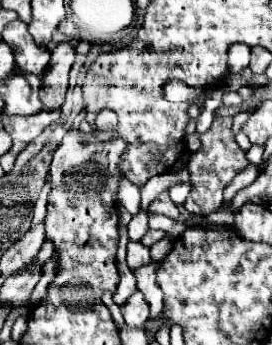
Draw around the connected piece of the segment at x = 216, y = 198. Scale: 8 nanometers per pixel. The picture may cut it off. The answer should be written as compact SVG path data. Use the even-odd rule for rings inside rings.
M214 118L212 126L208 132L204 132L200 136L202 148L198 152L190 154L190 174L192 174L192 194L188 196L188 200L184 202L184 206L192 212L192 214L200 214L206 216L210 212L214 212L216 208L222 206L222 194L224 188L232 182L232 178L242 172L250 162L244 154L244 150L236 144L236 140L232 138L230 132L230 118Z

